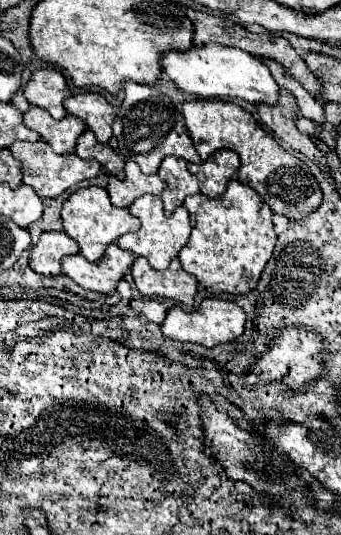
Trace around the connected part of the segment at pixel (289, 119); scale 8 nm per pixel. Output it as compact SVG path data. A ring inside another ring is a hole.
M280 92L280 104L278 106L258 106L260 120L274 132L276 138L280 138L288 148L302 152L308 158L314 158L314 152L318 152L316 144L296 128L296 98L288 92Z

